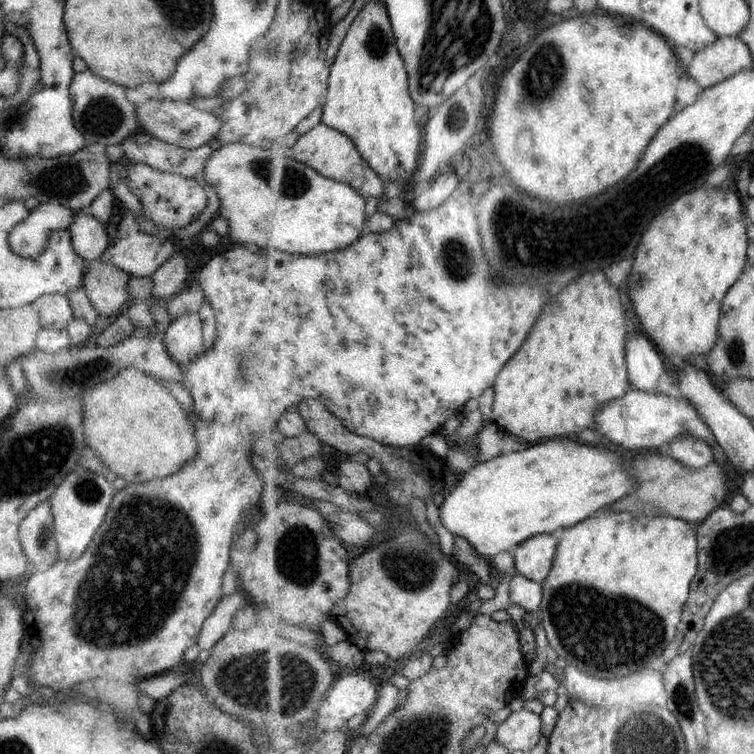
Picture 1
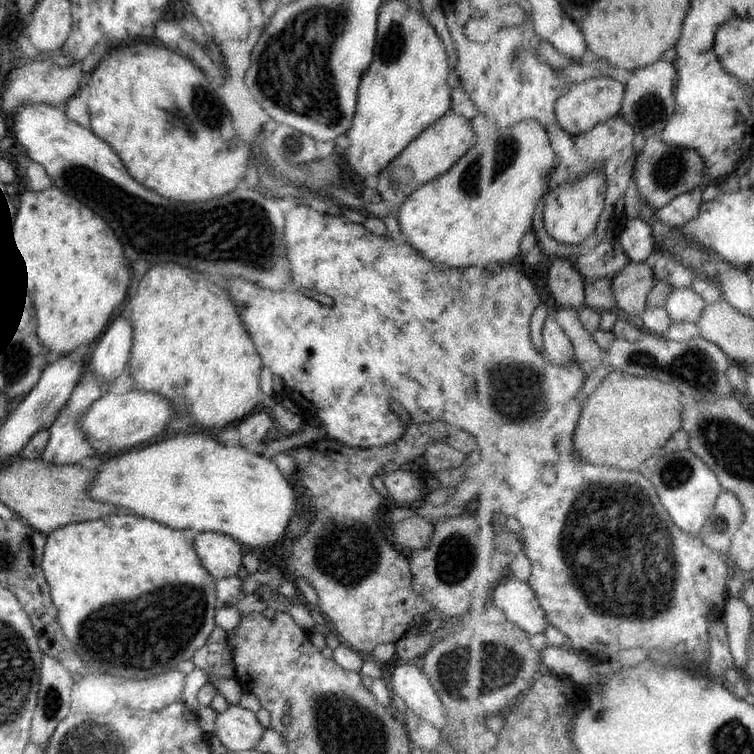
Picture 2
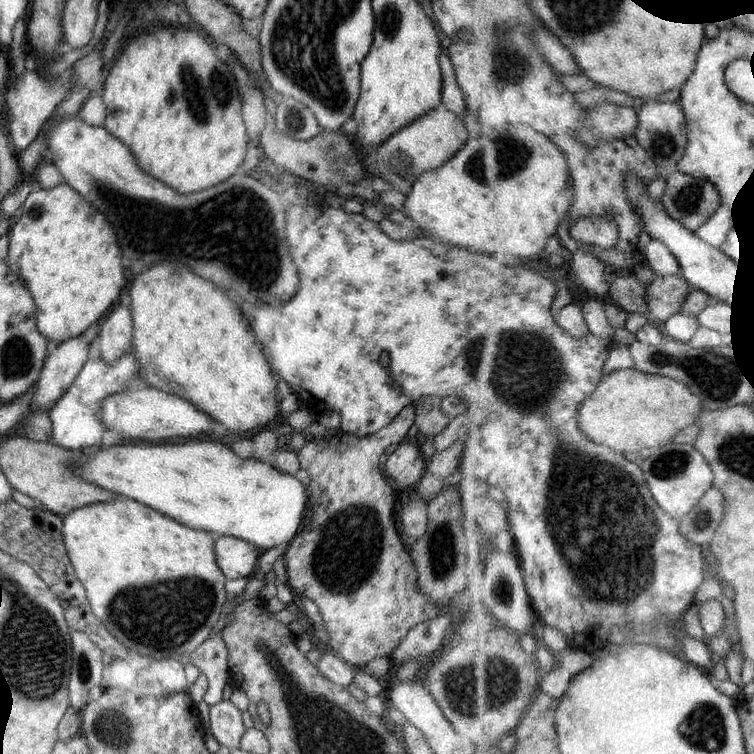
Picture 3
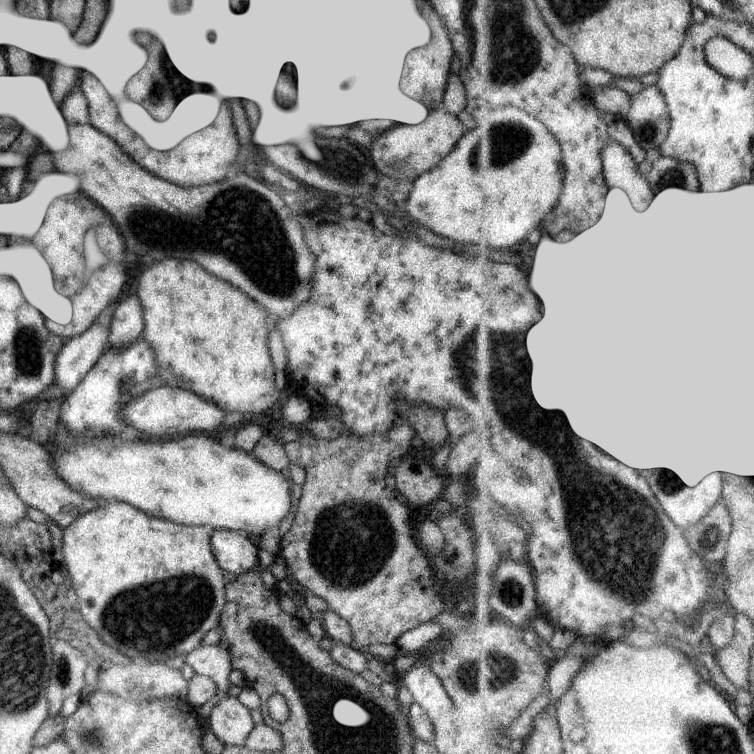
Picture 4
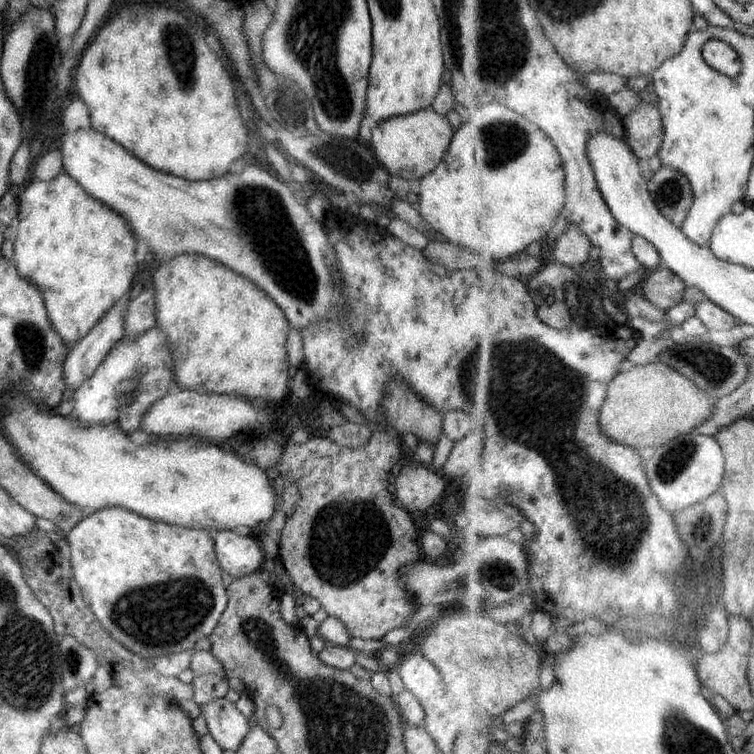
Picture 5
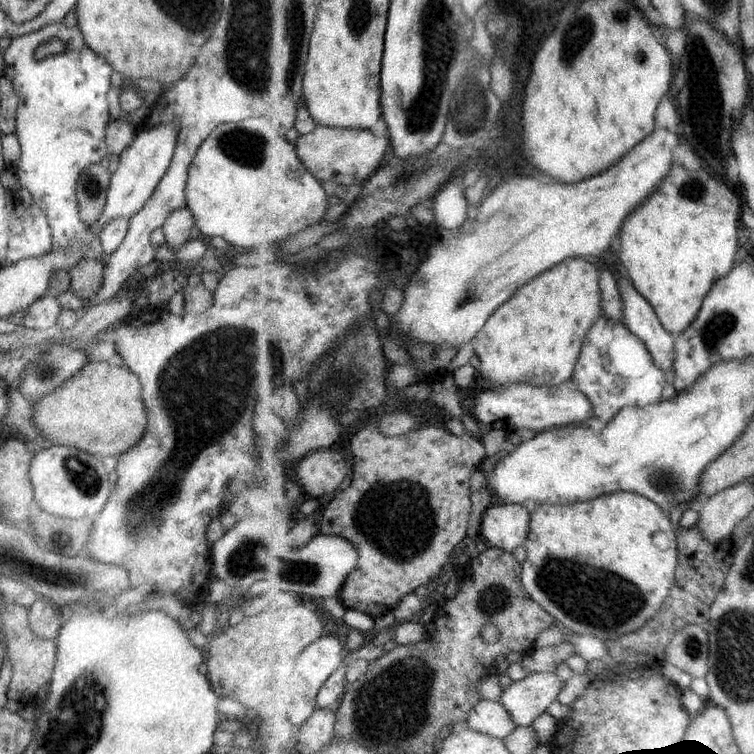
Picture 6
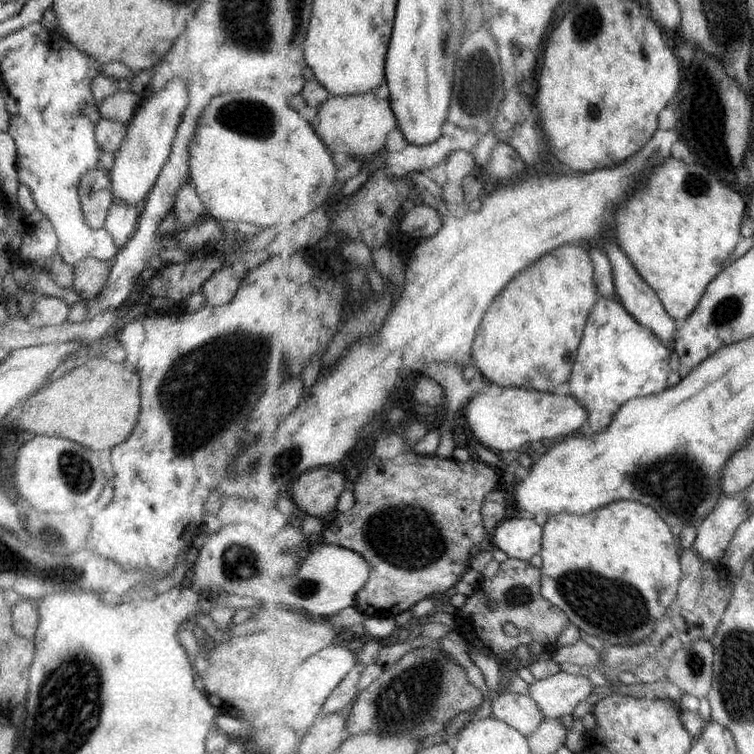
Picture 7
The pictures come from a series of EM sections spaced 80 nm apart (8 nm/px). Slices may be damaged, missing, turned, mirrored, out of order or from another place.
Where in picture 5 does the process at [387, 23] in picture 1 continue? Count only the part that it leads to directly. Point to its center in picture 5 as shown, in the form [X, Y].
[407, 63]

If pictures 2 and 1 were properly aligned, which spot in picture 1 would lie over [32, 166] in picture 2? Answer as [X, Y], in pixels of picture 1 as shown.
[730, 154]

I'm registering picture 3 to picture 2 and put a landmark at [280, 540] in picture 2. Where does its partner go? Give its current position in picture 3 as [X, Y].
[290, 549]

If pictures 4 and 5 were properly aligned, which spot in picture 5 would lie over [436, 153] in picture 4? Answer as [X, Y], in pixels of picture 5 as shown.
[433, 156]

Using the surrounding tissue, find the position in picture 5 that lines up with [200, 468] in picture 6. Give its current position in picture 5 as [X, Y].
[547, 471]

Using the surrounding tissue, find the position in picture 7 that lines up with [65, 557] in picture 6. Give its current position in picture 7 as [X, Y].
[49, 553]

